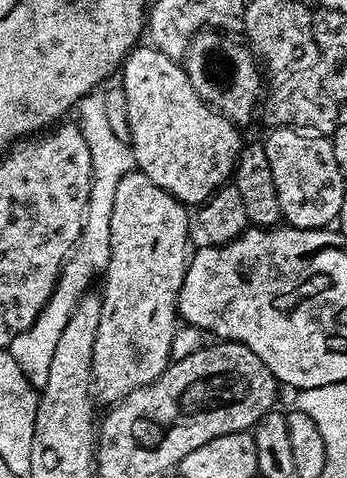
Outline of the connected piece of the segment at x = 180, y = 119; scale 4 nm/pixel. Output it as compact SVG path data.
M150 44L136 45L123 61L122 74L123 94L127 97L127 122L131 125L129 141L131 151L135 153L136 167L184 206L198 207L232 177L239 151L245 145L244 139L239 139L240 127L197 96L187 71L172 55Z

